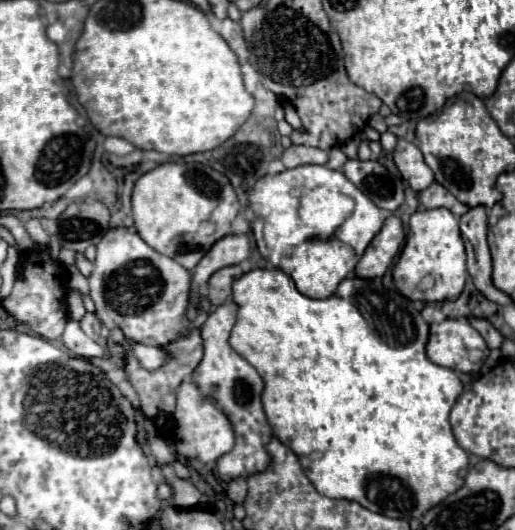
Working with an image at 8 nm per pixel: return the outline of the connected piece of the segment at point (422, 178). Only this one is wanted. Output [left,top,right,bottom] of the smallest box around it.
[393,138,435,192]

